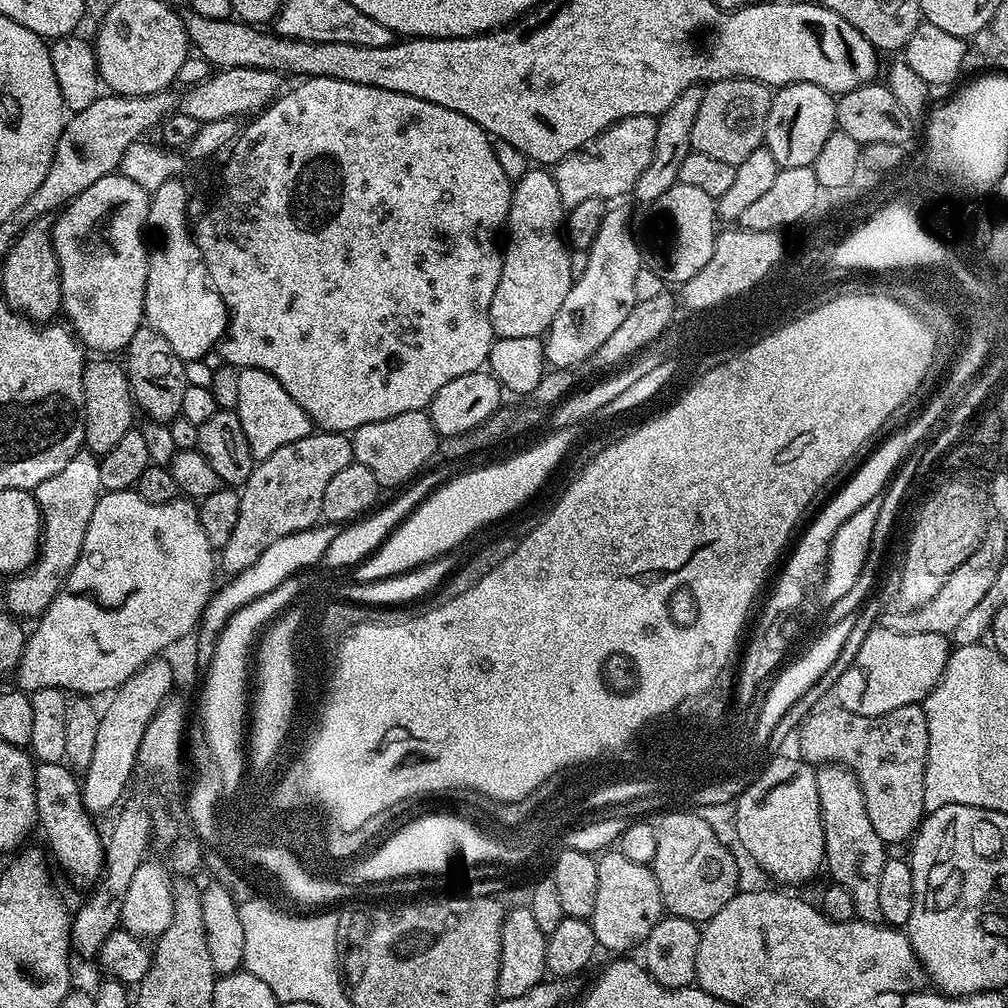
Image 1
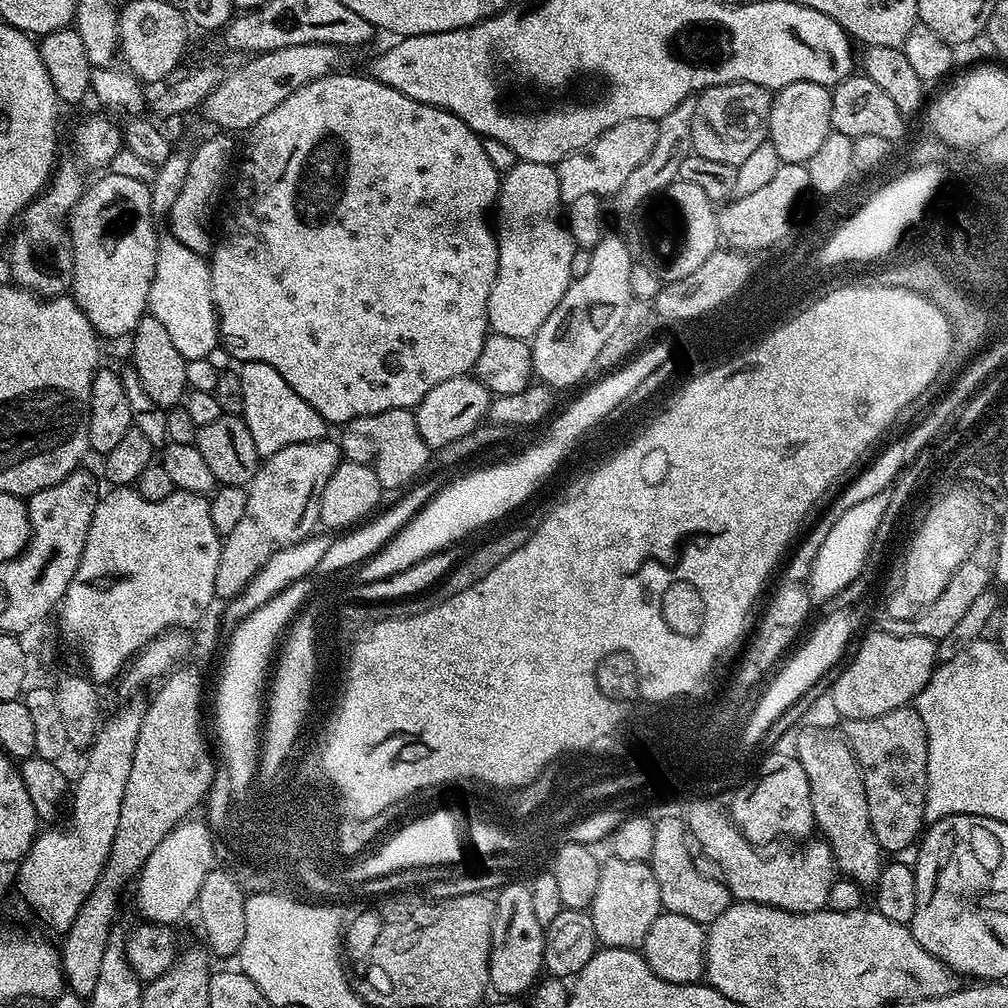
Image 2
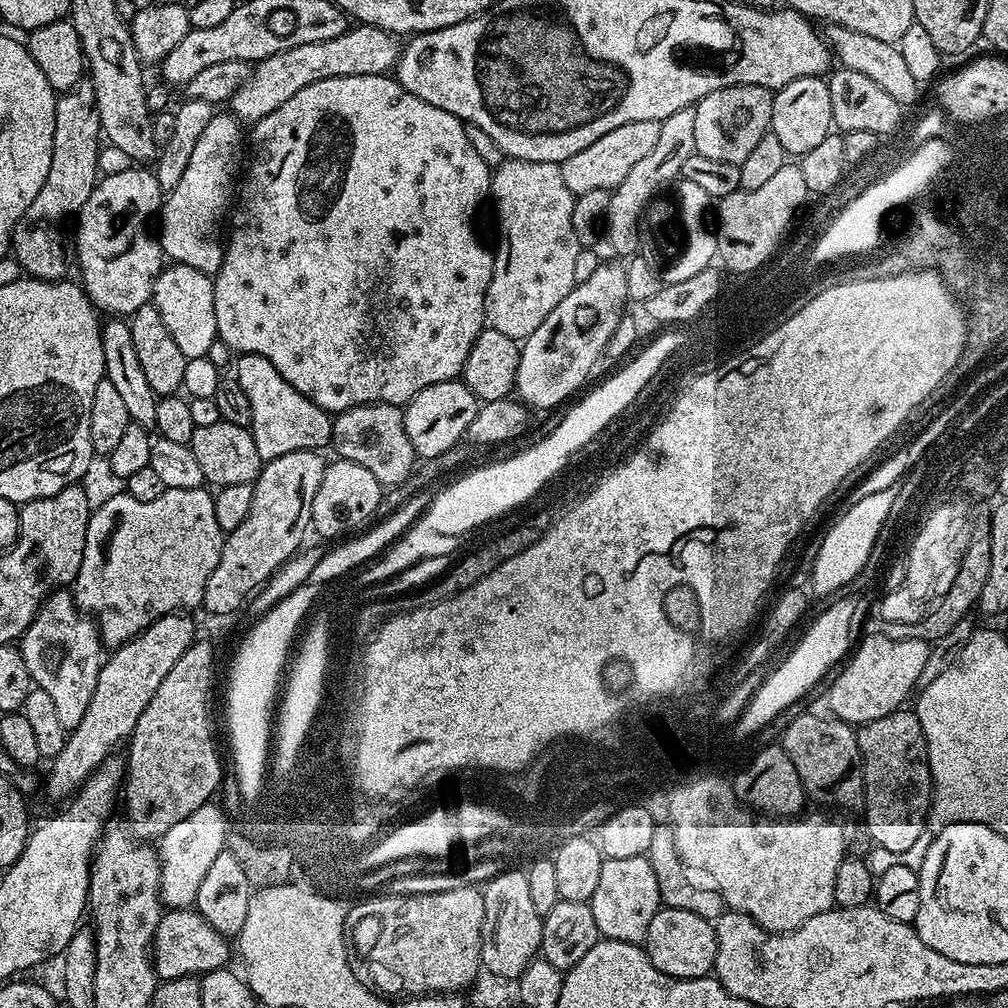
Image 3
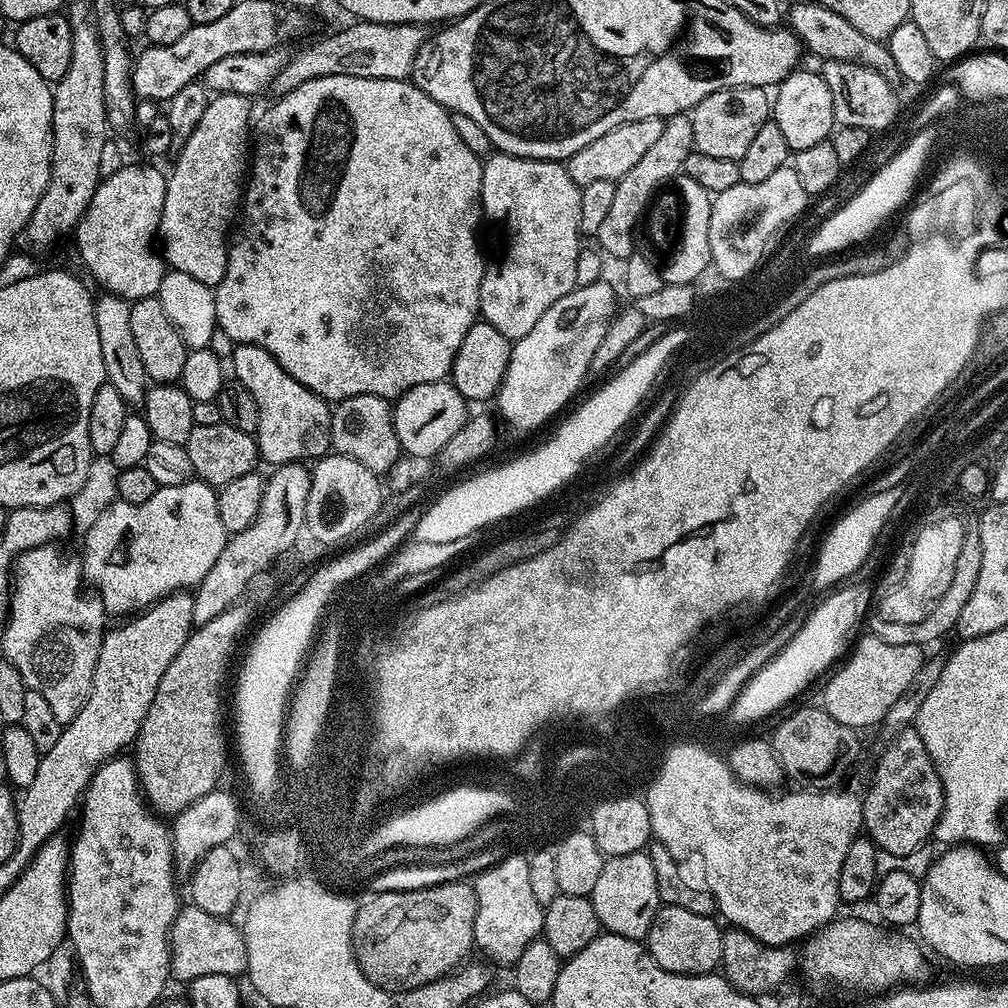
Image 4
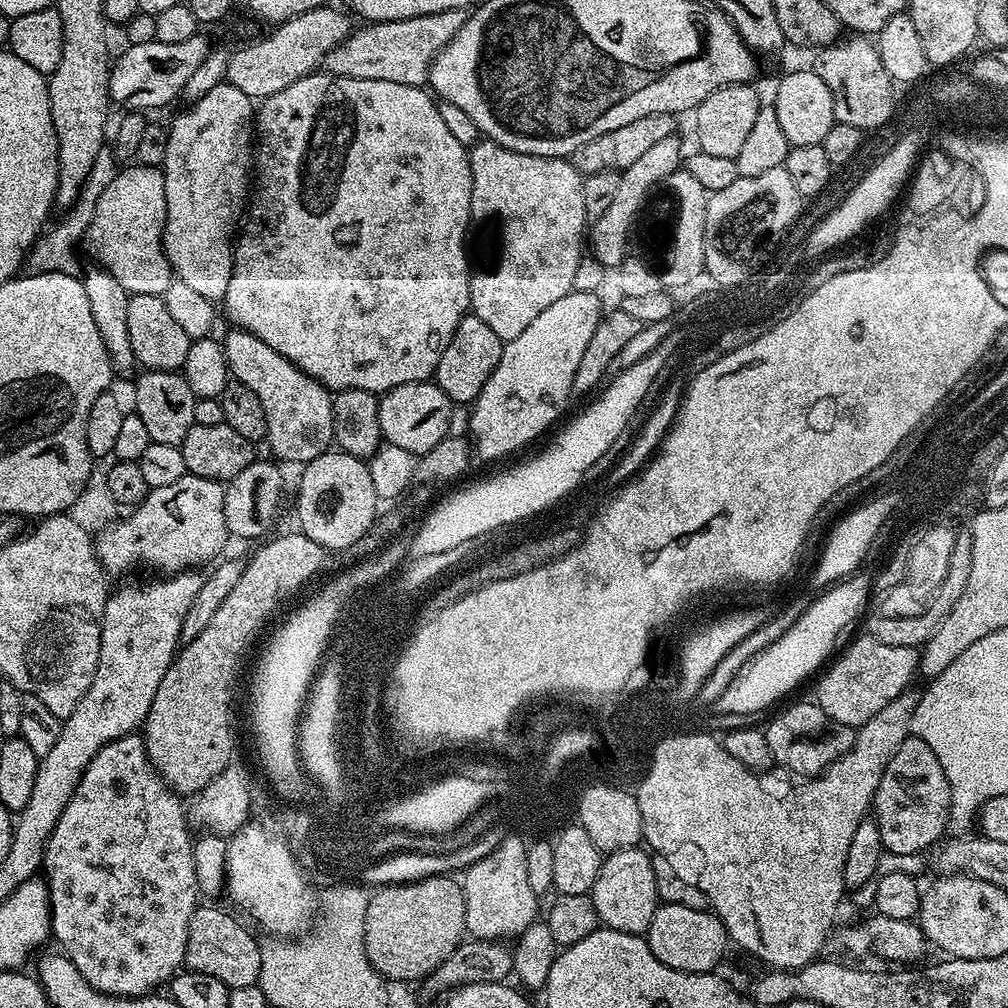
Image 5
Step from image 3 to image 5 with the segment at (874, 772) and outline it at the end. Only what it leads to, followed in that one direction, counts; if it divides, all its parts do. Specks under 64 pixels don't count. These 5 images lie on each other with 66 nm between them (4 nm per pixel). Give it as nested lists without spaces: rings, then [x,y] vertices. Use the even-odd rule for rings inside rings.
[[[909,734],[894,758],[890,758],[890,766],[886,766],[886,774],[882,774],[872,799],[870,812],[881,831],[883,851],[927,853],[927,848],[931,849],[948,832],[951,809],[950,782],[946,782],[934,750],[922,738]]]

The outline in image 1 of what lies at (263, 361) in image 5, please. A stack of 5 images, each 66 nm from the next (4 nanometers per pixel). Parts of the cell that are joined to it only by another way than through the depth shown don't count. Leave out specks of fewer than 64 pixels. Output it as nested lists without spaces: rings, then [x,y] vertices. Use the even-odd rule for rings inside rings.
[[[241,368],[238,372],[239,393],[234,411],[238,414],[238,422],[242,422],[242,431],[246,433],[246,442],[250,442],[253,461],[259,462],[270,458],[274,450],[282,450],[282,446],[290,446],[290,442],[298,442],[298,438],[311,436],[314,431],[312,419],[286,394],[282,382],[274,378],[274,374],[266,374],[266,370],[257,368]]]

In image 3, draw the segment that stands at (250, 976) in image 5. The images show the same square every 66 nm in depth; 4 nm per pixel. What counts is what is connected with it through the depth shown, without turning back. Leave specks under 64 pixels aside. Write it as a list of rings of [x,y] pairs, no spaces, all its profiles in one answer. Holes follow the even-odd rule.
[[[173,908],[165,911],[158,922],[158,930],[152,939],[152,967],[156,970],[156,975],[161,981],[182,978],[183,976],[199,977],[206,972],[213,972],[219,968],[225,967],[228,960],[229,937],[219,933],[218,930],[211,926],[206,918],[200,916],[192,908]]]

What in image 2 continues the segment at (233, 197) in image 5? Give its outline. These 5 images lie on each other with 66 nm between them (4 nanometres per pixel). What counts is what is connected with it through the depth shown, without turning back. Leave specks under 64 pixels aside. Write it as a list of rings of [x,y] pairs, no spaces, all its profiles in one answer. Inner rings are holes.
[[[216,134],[201,142],[192,152],[192,161],[186,170],[186,183],[182,185],[182,194],[174,198],[174,206],[166,214],[170,235],[188,252],[208,254],[214,243],[213,233],[208,233],[207,224],[212,220],[212,211],[220,200],[220,191],[224,188],[224,179],[228,176],[228,163],[232,160],[232,140],[228,134]]]

